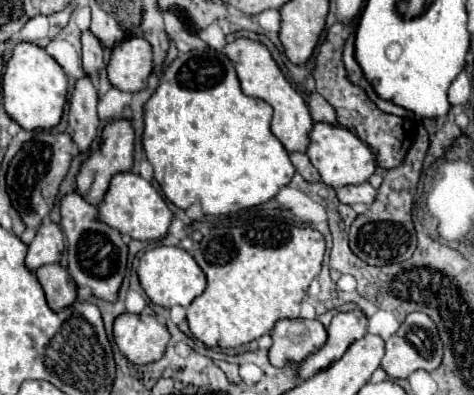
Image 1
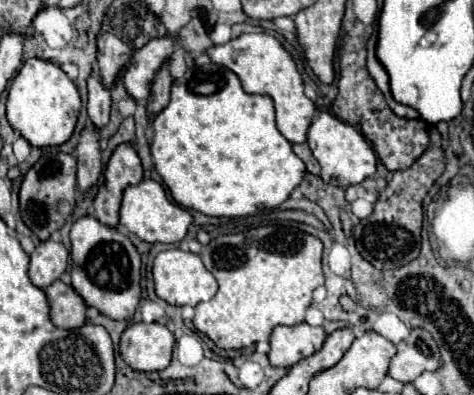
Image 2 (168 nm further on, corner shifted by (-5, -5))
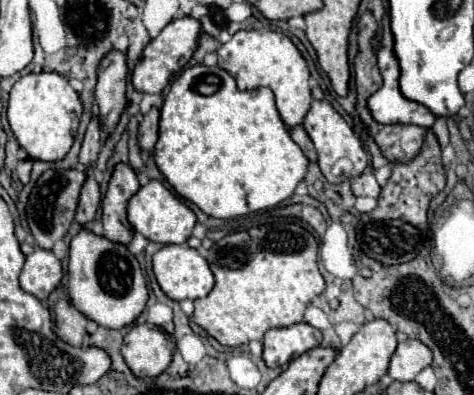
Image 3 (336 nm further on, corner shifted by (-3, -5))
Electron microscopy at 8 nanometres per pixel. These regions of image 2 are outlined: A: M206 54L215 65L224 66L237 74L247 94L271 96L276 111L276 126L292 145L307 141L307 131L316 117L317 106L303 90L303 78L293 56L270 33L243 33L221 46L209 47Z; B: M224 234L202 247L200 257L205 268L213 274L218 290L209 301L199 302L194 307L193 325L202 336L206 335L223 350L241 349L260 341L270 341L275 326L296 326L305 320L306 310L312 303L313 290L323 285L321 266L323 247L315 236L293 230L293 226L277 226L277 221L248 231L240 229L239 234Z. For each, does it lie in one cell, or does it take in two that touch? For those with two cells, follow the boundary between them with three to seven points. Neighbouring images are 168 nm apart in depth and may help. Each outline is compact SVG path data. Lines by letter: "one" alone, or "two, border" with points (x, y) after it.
A: one
B: one

